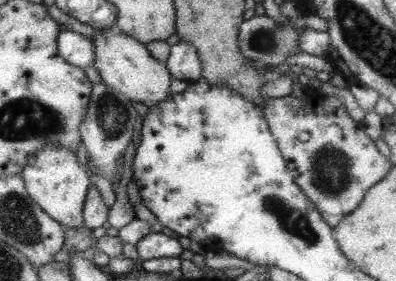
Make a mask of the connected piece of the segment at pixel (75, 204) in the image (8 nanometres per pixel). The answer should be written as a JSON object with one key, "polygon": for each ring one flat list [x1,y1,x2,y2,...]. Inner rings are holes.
{"polygon":[[62,145,41,148,26,161,19,175,24,179,30,198,52,219,57,220,64,228,87,227,83,219,83,206,91,183,75,152]]}

